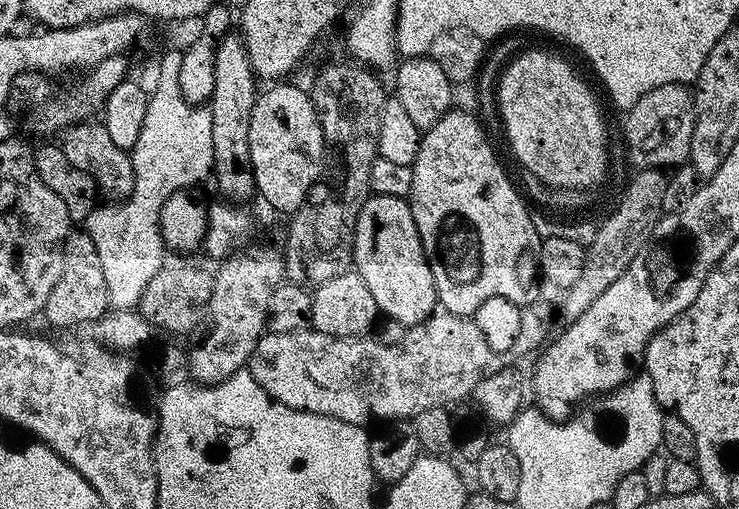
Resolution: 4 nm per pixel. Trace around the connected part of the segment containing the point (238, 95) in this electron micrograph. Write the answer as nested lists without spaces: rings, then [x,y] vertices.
[[[225,34],[219,37],[216,44],[216,61],[214,62],[214,90],[212,99],[207,101],[208,113],[212,116],[212,133],[214,134],[214,181],[220,187],[225,201],[248,202],[251,196],[257,195],[252,163],[250,162],[250,114],[254,114],[254,102],[258,95],[258,77],[250,66],[244,37],[240,34]]]

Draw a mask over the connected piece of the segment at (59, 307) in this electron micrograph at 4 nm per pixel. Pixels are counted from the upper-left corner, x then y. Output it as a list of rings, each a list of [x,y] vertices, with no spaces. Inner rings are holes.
[[[86,230],[69,231],[62,246],[62,278],[54,282],[54,290],[50,290],[50,298],[46,298],[43,319],[48,319],[56,328],[76,328],[79,324],[94,324],[107,311],[109,306],[106,298],[106,278],[102,275],[94,241]]]

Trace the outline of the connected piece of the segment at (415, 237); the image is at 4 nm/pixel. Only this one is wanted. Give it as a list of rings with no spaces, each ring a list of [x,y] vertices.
[[[369,195],[367,202],[356,219],[356,233],[352,243],[354,271],[366,282],[370,294],[374,294],[377,309],[387,319],[397,320],[406,326],[421,324],[426,317],[437,311],[438,301],[434,290],[434,278],[430,274],[428,259],[418,234],[418,226],[414,226],[412,205],[403,196]]]

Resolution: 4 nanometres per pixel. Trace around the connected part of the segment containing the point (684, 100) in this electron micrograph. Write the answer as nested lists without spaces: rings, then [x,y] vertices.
[[[667,84],[658,86],[658,90],[650,90],[650,94],[642,94],[632,108],[627,109],[624,120],[623,143],[626,145],[626,156],[637,169],[658,168],[672,170],[681,164],[689,163],[690,138],[694,134],[694,118],[696,107],[692,101],[693,93],[683,84]]]

